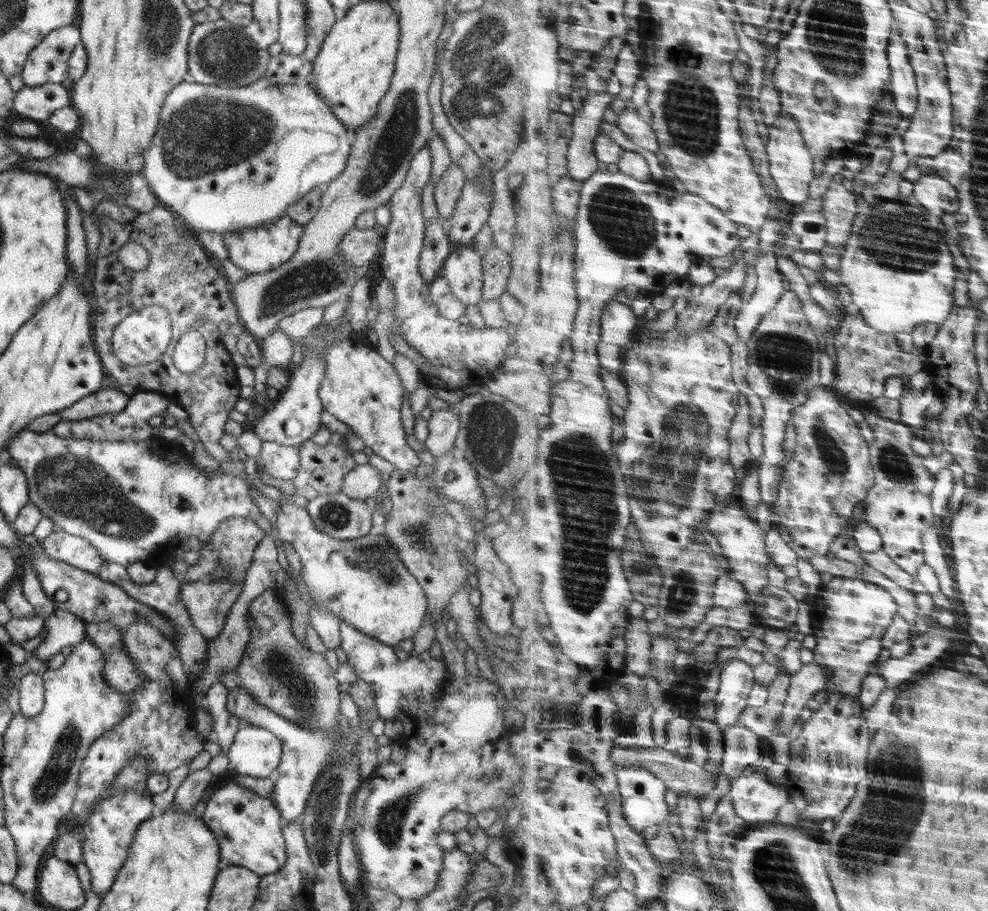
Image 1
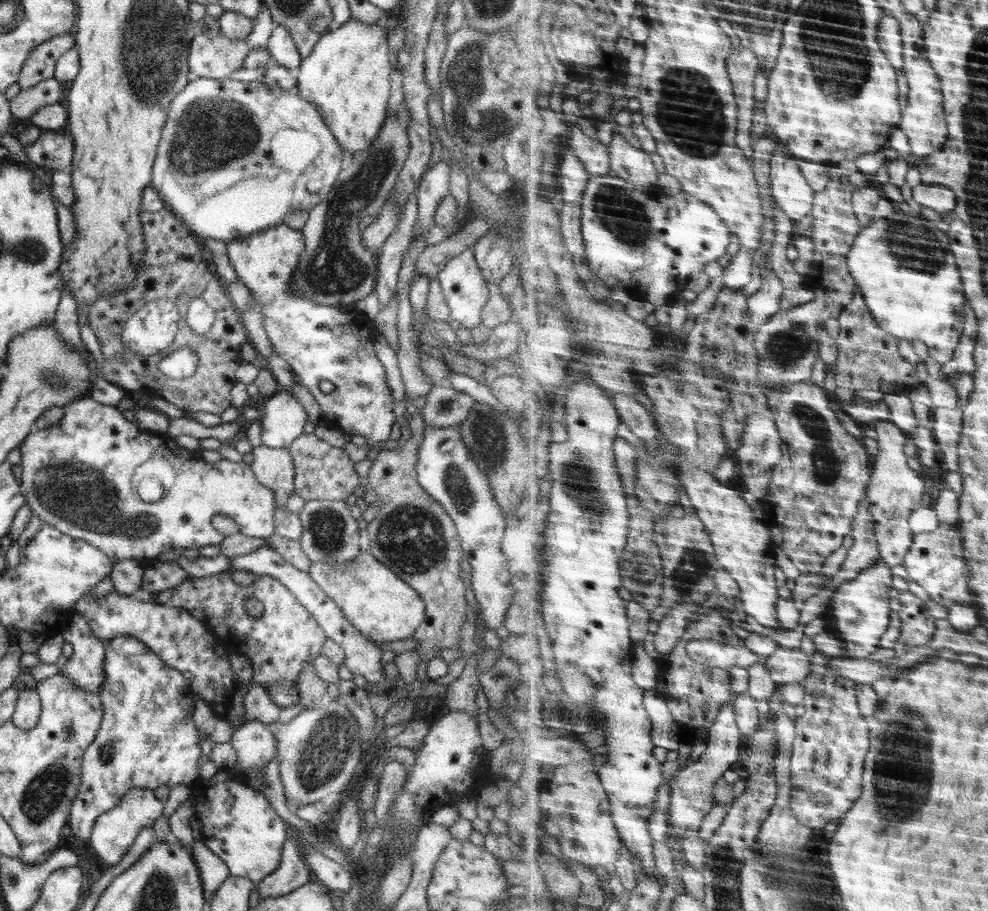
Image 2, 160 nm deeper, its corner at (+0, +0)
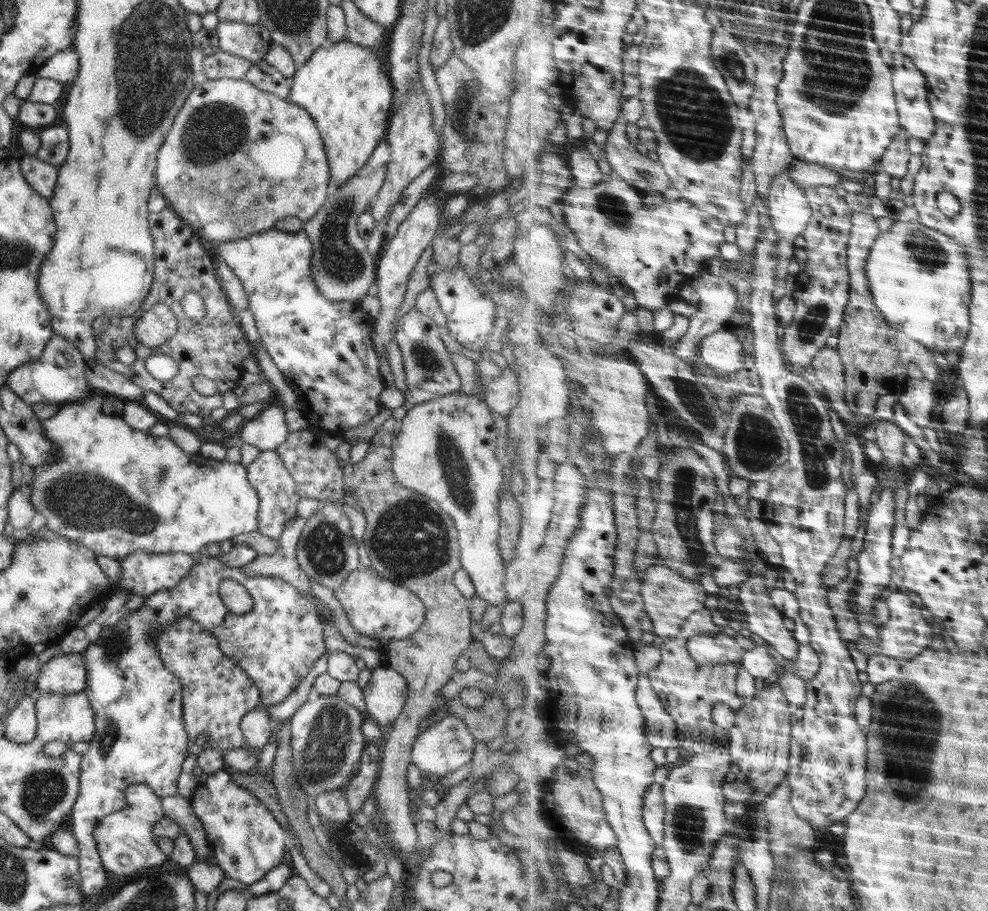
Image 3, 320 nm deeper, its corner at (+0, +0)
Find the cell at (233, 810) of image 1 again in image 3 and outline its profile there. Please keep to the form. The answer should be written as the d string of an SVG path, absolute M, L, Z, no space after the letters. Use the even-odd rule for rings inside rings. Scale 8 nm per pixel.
M225 768L210 773L204 784L199 783L192 795L191 805L204 827L215 863L226 877L251 885L282 864L288 849L287 832L254 793L236 785Z

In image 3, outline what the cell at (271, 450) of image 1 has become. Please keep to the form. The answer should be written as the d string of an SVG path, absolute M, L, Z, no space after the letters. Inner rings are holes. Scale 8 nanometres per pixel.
M275 450L261 451L258 458L246 467L246 471L248 481L260 499L257 531L268 538L279 539L287 522L297 517L296 505L301 498L298 496L297 484Z

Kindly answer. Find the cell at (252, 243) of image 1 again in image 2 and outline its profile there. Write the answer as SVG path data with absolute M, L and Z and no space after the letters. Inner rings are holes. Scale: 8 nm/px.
M283 222L253 233L247 238L227 242L227 255L239 279L250 289L255 300L263 306L263 329L277 352L290 365L300 382L308 388L322 410L323 425L339 428L348 436L363 436L374 448L390 438L396 423L394 402L390 387L386 384L384 366L376 356L373 344L376 339L374 321L356 308L341 312L339 307L316 304L295 295L291 289L292 273L305 251L301 230L292 229Z

